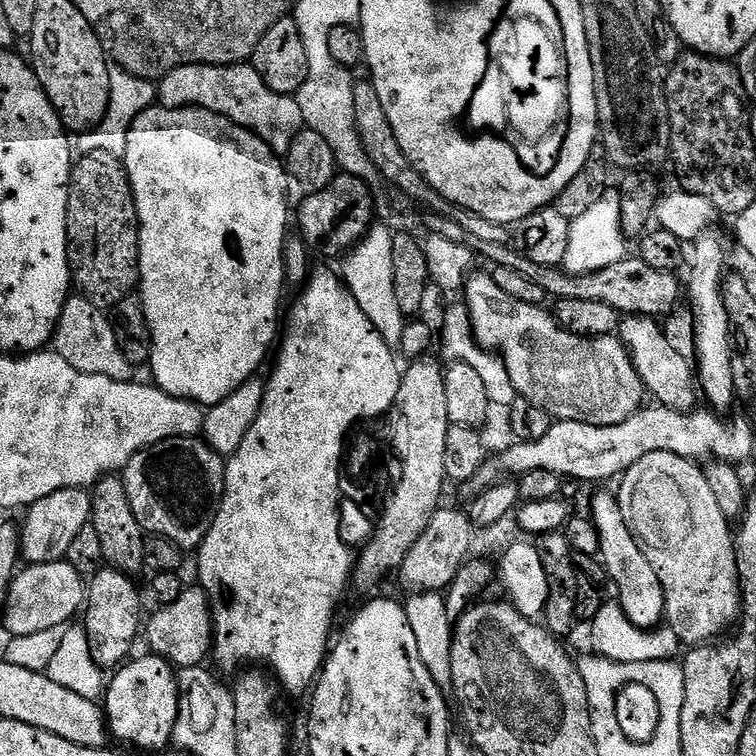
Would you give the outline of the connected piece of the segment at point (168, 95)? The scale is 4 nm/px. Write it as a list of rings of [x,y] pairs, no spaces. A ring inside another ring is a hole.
[[[248,62],[227,64],[226,66],[206,66],[205,64],[182,66],[178,70],[166,74],[163,80],[159,81],[158,104],[161,108],[205,108],[213,111],[214,114],[225,116],[230,122],[236,123],[239,127],[252,131],[258,138],[262,138],[262,142],[266,142],[270,146],[270,150],[277,154],[287,154],[294,138],[305,127],[299,99],[296,96],[283,96],[270,90],[270,86],[266,86],[266,82],[262,82],[262,74],[258,74],[256,67]]]

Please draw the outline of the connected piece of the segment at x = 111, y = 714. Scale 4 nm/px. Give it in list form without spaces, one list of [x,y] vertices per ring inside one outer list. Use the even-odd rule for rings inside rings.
[[[149,655],[144,672],[131,672],[128,666],[115,669],[116,676],[107,681],[102,707],[108,719],[108,731],[113,741],[121,740],[144,752],[160,752],[171,745],[175,719],[179,710],[179,679],[173,665],[162,656]]]

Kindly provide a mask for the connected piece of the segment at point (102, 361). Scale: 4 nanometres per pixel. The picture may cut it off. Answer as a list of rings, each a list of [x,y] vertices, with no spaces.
[[[69,295],[56,323],[56,332],[52,335],[51,343],[55,352],[66,358],[66,362],[70,362],[70,366],[74,366],[74,370],[82,374],[111,380],[133,379],[134,365],[126,362],[126,354],[118,350],[118,338],[112,329],[111,319],[106,315],[105,309],[94,306],[94,302],[90,302],[85,296]]]

